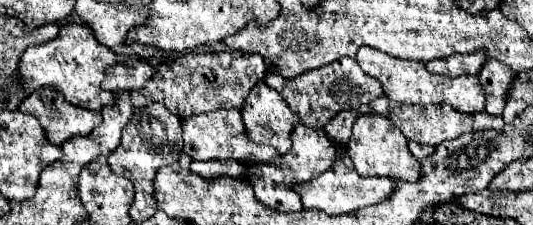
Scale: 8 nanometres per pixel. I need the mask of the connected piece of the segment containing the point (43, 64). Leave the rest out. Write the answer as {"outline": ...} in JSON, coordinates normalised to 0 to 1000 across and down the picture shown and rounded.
{"outline":[[[120,102],[101,182],[86,182],[79,200],[60,200],[41,236],[41,271],[34,280],[41,413],[53,431],[60,404],[98,387],[120,422],[124,449],[169,484],[188,493],[199,467],[214,467],[218,422],[210,404],[195,404],[188,387],[195,351],[195,316],[203,289],[218,280],[218,244],[184,191],[173,138],[150,102]]]}

